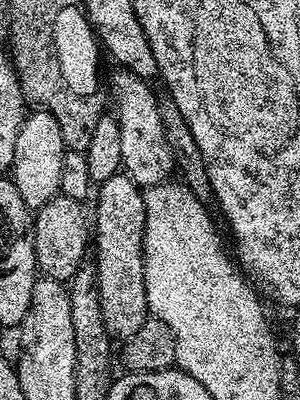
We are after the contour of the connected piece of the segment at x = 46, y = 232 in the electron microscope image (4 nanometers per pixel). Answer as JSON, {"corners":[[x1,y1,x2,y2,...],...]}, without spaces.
{"corners":[[56,195,43,208,33,213,34,249,38,272,45,279,69,282,79,275,78,267,88,256,92,244,92,224,86,220,83,201,73,200,64,195]]}

